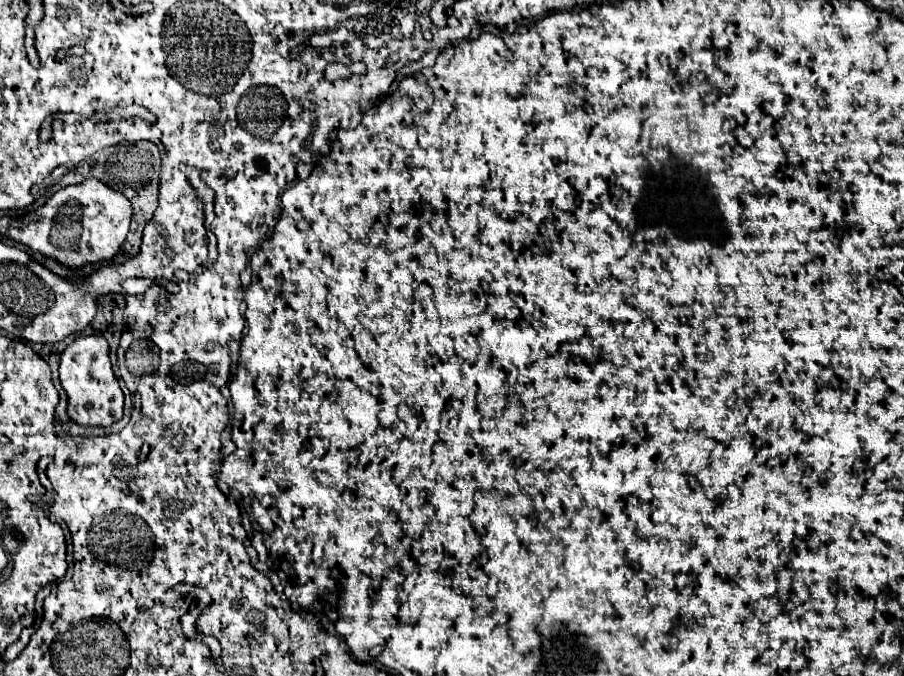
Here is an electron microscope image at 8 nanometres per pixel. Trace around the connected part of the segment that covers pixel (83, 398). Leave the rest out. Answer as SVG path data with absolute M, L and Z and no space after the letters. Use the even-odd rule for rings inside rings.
M80 336L60 356L60 384L68 394L68 416L78 424L112 426L122 418L124 396L112 372L110 346L104 336Z

